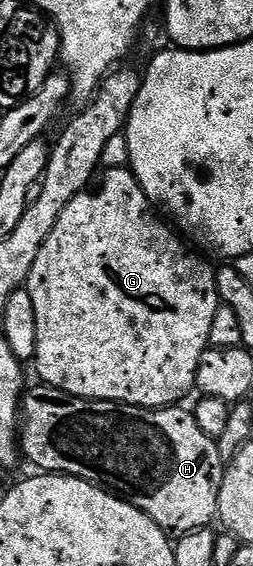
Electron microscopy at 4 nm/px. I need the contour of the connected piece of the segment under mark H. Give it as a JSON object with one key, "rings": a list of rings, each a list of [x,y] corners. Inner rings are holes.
{"rings":[[[30,387],[24,393],[21,401],[21,419],[19,421],[19,452],[24,459],[26,456],[37,467],[34,469],[45,474],[74,476],[80,480],[104,486],[108,491],[127,501],[128,504],[134,504],[139,510],[143,510],[147,514],[147,518],[151,518],[162,530],[177,538],[186,536],[188,532],[194,532],[200,528],[208,528],[214,523],[217,514],[217,503],[219,502],[221,479],[225,476],[227,464],[219,454],[216,440],[211,439],[207,434],[203,434],[203,430],[199,430],[199,422],[195,422],[193,413],[188,407],[140,408],[134,404],[123,404],[120,400],[84,400],[78,396],[67,394],[58,388],[36,387],[33,389]]]}

